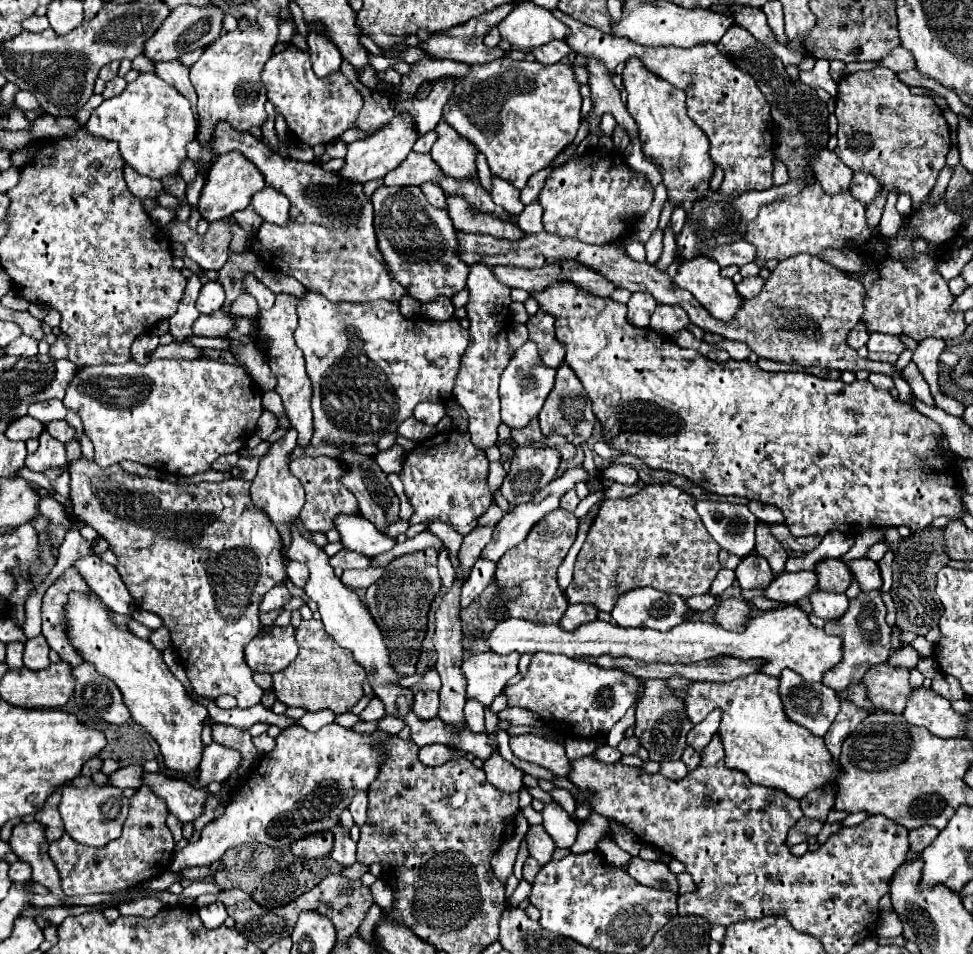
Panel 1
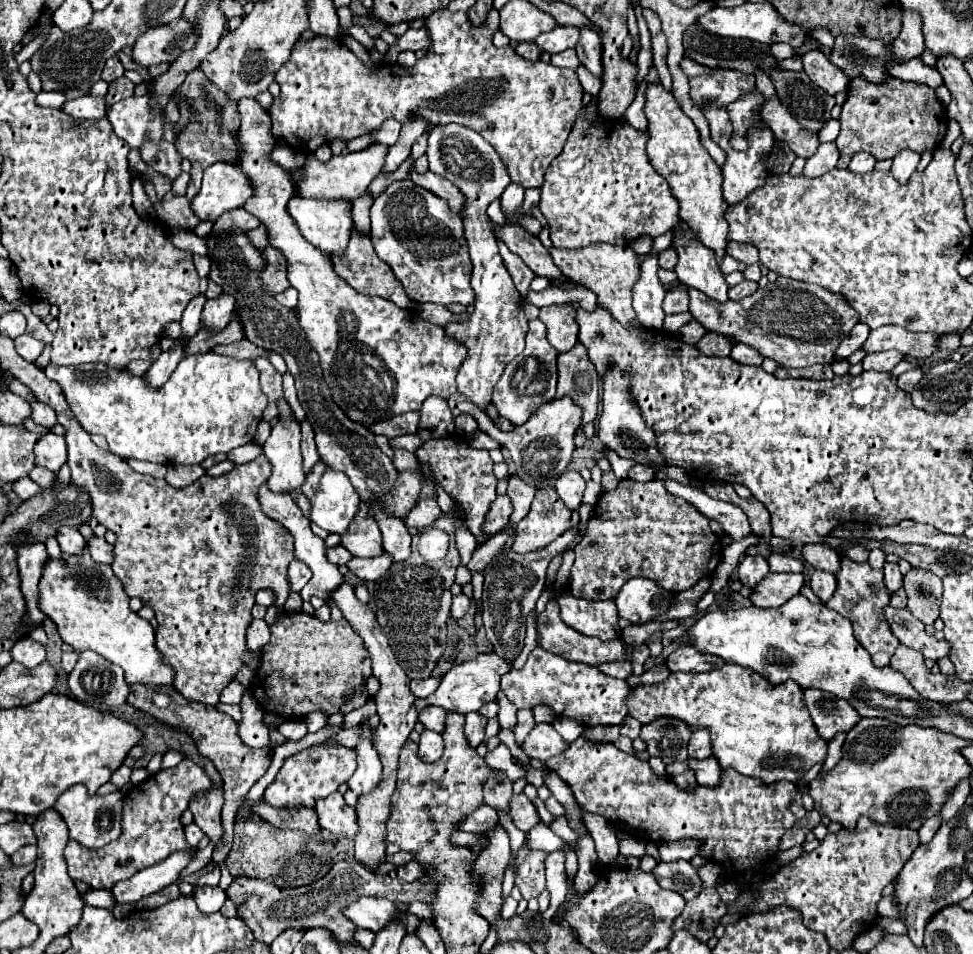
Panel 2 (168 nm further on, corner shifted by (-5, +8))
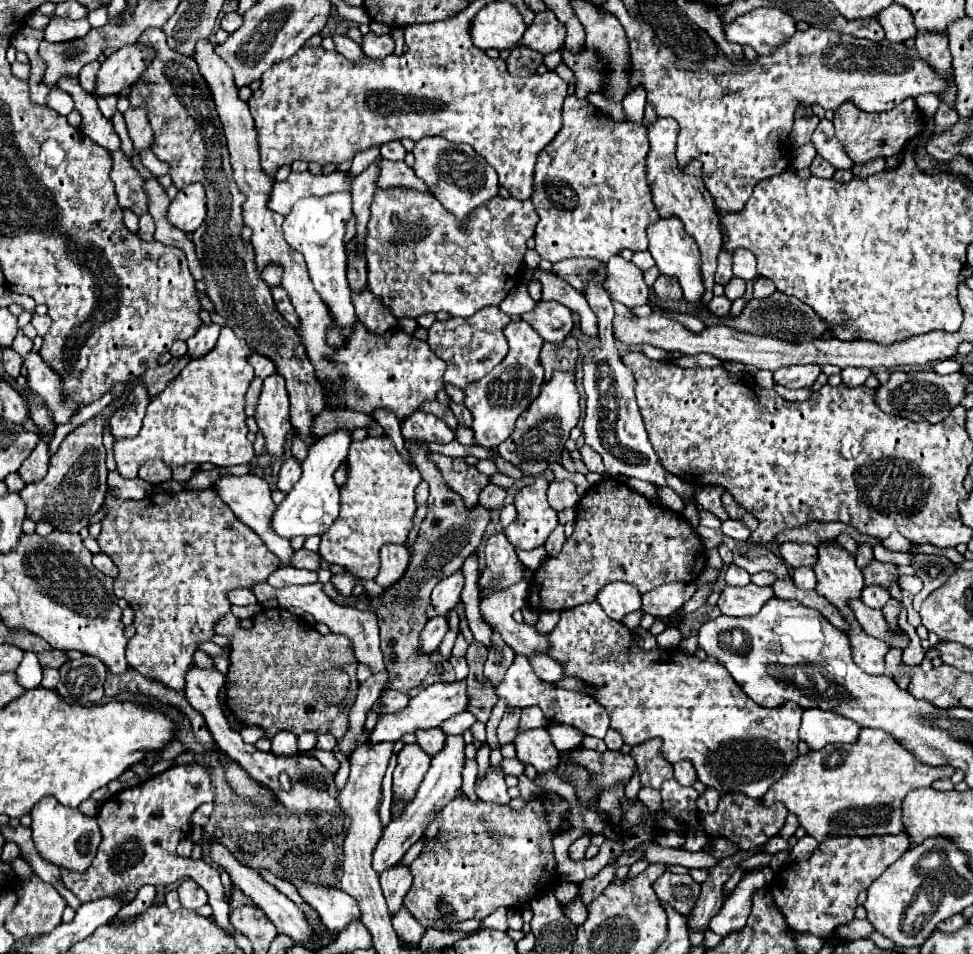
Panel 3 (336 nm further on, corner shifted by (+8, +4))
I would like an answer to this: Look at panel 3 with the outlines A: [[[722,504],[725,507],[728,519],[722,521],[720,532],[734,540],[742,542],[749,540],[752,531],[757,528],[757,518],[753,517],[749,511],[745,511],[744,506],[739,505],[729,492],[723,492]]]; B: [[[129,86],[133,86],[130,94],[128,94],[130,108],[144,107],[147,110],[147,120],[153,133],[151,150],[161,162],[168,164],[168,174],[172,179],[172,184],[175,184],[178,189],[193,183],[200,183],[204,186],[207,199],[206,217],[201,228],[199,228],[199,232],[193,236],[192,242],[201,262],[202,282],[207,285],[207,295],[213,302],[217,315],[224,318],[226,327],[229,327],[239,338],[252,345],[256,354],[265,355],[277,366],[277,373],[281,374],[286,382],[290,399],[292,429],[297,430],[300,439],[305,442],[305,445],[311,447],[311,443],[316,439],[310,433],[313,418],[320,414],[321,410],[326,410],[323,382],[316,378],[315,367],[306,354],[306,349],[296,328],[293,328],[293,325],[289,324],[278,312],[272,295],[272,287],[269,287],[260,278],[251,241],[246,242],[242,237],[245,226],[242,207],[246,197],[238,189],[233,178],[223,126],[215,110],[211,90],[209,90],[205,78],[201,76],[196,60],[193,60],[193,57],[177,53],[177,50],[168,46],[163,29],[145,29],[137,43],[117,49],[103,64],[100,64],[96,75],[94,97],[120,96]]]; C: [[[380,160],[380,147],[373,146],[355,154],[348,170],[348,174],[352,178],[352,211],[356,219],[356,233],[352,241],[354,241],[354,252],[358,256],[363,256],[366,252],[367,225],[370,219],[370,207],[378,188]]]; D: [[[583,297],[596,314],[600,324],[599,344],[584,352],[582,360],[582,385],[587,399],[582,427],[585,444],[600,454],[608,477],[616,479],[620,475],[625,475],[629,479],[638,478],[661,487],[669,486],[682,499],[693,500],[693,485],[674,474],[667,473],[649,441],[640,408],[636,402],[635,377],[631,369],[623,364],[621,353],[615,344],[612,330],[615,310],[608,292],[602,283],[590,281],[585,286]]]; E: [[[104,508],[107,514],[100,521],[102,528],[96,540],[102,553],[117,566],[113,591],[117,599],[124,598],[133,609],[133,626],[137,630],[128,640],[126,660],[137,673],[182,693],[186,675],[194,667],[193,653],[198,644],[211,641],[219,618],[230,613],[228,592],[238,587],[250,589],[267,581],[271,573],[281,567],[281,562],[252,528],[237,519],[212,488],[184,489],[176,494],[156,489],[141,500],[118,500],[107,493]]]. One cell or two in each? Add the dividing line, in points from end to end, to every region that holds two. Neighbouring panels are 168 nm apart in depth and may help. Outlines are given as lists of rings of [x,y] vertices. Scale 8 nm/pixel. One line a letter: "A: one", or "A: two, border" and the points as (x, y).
A: two, border (728, 518), (741, 521), (751, 531)
B: two, border (136, 44), (147, 45), (154, 52), (154, 56), (134, 85)
C: two, border (379, 158), (365, 169), (352, 179)
D: one
E: one

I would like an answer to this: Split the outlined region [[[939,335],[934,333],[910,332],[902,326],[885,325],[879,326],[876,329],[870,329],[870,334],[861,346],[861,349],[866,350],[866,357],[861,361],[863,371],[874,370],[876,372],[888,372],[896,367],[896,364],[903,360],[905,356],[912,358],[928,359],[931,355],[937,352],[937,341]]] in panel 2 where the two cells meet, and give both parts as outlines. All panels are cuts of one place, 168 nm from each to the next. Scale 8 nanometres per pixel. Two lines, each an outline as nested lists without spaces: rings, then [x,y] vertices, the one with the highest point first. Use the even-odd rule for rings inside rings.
[[[885,325],[870,329],[870,334],[861,346],[866,353],[897,350],[903,356],[928,359],[937,352],[939,335],[934,333],[910,332],[902,326]]]
[[[897,350],[880,351],[867,353],[866,357],[861,361],[863,371],[874,370],[876,372],[888,372],[896,367],[896,364],[903,360],[905,356],[898,353]]]

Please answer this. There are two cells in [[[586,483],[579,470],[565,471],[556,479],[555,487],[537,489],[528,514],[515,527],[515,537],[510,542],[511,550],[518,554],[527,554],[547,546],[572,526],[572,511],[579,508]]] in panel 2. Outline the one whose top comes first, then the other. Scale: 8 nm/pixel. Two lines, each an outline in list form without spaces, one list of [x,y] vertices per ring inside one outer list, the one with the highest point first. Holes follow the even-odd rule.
[[[579,470],[565,471],[556,479],[555,490],[562,501],[566,503],[567,509],[573,511],[582,503],[582,495],[586,489],[586,483]]]
[[[555,487],[537,489],[528,514],[515,527],[515,537],[510,542],[511,550],[518,554],[527,554],[547,546],[554,539],[569,530],[572,526],[572,511],[567,509],[566,503],[560,499]]]

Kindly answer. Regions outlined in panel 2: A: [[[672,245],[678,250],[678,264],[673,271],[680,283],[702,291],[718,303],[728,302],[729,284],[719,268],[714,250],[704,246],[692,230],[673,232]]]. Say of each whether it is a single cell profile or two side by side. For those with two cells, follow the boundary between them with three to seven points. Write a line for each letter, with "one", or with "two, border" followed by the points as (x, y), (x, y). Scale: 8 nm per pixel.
A: one

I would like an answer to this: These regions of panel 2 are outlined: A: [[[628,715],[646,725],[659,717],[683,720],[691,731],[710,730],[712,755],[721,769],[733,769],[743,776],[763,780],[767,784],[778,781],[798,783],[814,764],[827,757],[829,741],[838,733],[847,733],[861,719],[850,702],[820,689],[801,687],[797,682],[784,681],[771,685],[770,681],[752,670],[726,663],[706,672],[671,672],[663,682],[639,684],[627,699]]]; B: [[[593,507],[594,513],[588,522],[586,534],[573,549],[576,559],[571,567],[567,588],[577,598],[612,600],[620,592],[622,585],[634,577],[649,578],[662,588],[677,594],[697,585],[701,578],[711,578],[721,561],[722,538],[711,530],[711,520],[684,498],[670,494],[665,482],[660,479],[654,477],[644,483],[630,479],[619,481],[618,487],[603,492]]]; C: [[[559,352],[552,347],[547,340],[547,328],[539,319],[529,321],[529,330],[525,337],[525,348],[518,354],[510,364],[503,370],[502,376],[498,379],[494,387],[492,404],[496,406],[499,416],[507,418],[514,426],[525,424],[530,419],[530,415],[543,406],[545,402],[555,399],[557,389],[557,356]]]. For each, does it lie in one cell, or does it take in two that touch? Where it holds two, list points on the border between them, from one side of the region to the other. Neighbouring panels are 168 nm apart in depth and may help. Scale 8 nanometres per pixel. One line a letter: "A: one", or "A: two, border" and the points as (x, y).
A: two, border (801, 687), (801, 700), (808, 710), (812, 725), (816, 732), (824, 740), (828, 741)
B: one
C: one

